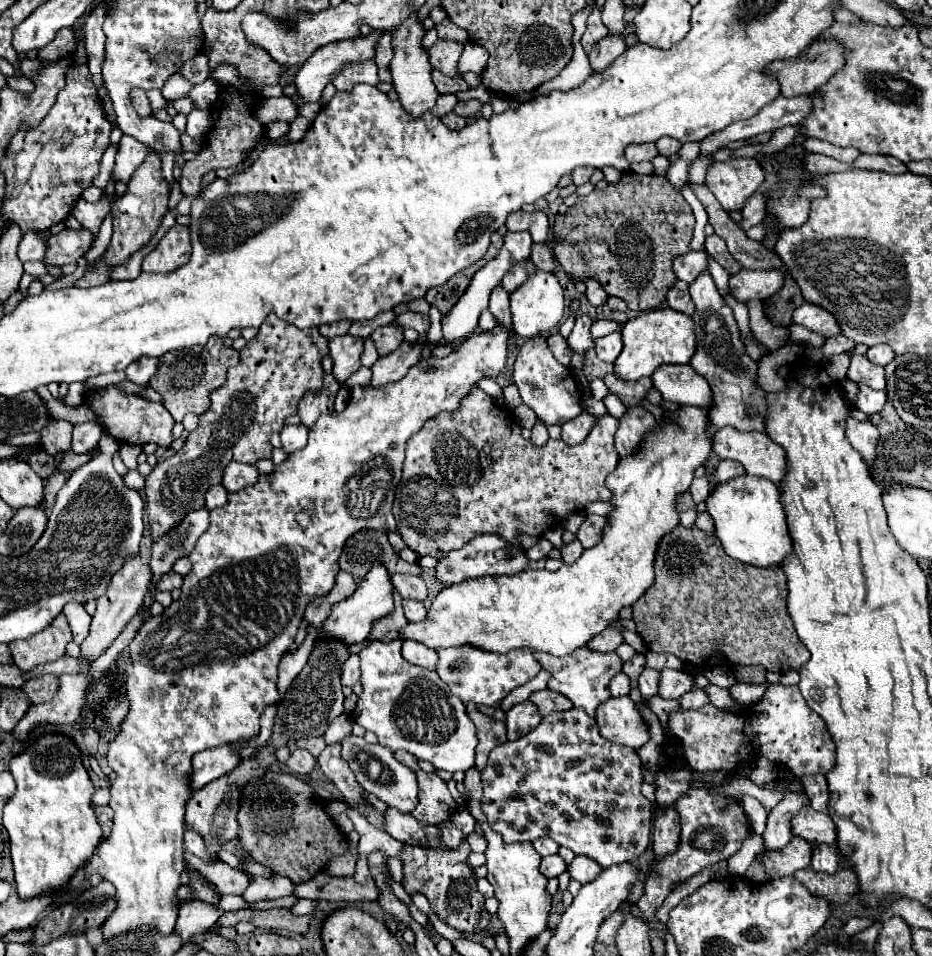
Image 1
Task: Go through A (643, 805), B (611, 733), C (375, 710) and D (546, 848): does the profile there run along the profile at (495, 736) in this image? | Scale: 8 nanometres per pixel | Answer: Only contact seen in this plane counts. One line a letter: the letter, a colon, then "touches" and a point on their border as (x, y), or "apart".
A: touches (489, 754)
B: apart
C: touches (475, 733)
D: apart

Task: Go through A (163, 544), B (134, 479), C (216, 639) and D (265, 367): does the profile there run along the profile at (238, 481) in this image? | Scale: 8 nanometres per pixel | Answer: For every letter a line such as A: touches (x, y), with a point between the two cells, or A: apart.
A: apart
B: apart
C: touches (246, 485)
D: touches (232, 462)

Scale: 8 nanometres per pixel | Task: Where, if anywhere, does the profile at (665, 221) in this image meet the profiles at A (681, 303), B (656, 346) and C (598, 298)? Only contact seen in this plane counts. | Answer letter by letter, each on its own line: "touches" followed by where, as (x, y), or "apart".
A: touches (668, 289)
B: touches (649, 309)
C: touches (599, 283)

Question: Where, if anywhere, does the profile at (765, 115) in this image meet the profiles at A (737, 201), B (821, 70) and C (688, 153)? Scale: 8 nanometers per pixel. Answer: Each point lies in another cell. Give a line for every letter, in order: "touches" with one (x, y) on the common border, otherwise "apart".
A: touches (705, 173)
B: touches (796, 95)
C: touches (699, 151)

